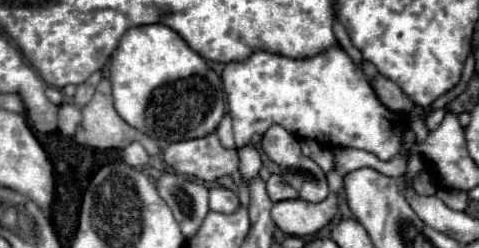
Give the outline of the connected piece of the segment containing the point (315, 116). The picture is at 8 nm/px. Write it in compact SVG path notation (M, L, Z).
M330 47L324 53L310 59L290 59L276 53L256 51L250 59L242 63L228 63L222 71L224 91L228 95L228 113L232 117L234 141L238 147L250 143L254 133L264 135L268 127L282 125L286 131L302 139L312 139L324 147L356 147L374 153L380 161L390 161L402 151L402 135L406 123L400 113L388 111L374 89L366 81L362 69L354 65L350 55L342 47Z

